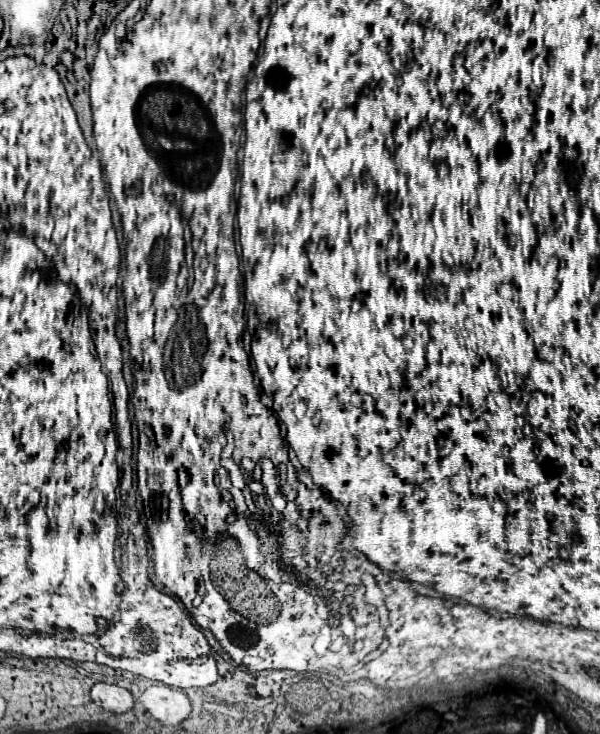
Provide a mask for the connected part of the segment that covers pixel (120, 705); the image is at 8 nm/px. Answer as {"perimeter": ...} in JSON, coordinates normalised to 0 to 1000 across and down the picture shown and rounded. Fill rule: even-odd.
{"perimeter":[[[162,931],[152,939],[152,952],[158,960],[185,969],[185,971],[212,971],[222,966],[222,950],[212,939],[182,931]]]}

